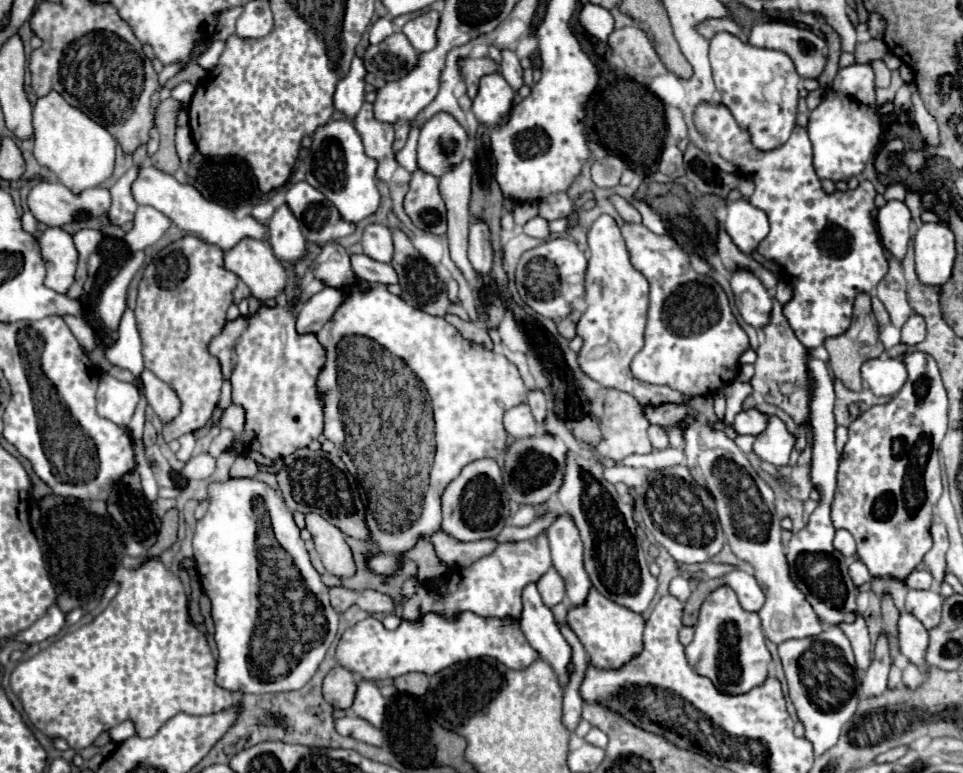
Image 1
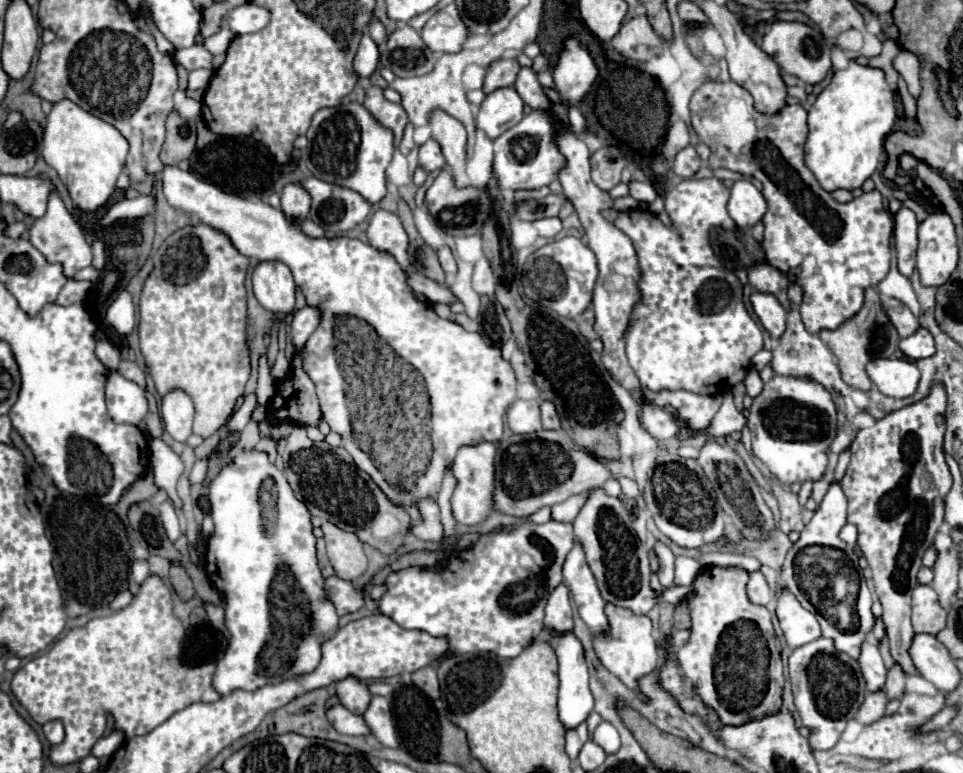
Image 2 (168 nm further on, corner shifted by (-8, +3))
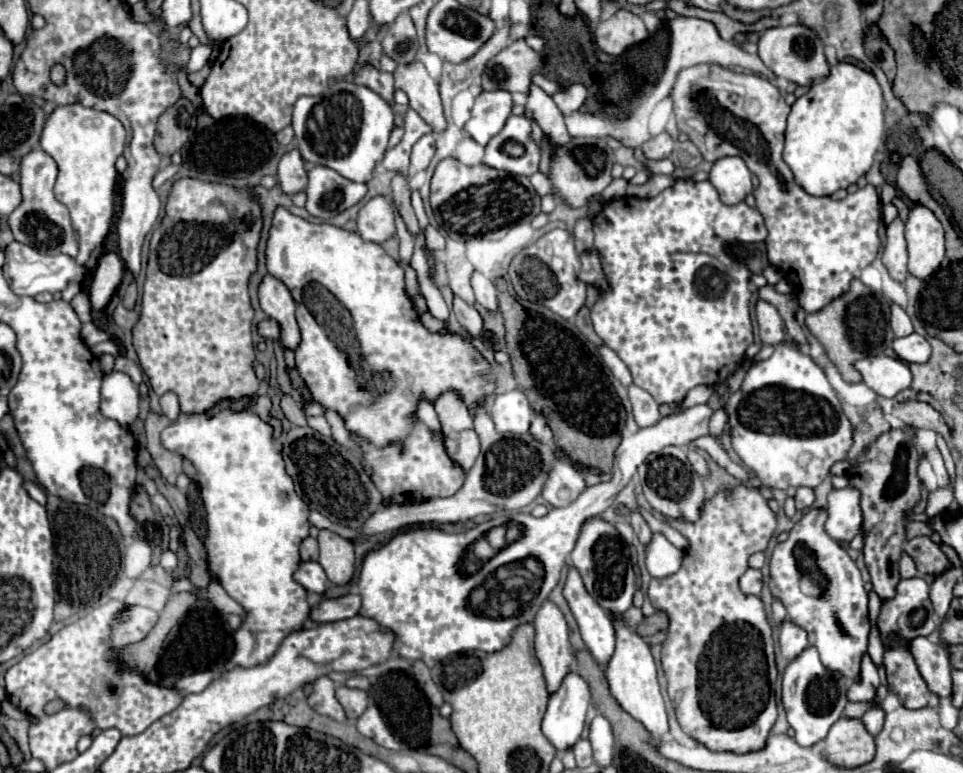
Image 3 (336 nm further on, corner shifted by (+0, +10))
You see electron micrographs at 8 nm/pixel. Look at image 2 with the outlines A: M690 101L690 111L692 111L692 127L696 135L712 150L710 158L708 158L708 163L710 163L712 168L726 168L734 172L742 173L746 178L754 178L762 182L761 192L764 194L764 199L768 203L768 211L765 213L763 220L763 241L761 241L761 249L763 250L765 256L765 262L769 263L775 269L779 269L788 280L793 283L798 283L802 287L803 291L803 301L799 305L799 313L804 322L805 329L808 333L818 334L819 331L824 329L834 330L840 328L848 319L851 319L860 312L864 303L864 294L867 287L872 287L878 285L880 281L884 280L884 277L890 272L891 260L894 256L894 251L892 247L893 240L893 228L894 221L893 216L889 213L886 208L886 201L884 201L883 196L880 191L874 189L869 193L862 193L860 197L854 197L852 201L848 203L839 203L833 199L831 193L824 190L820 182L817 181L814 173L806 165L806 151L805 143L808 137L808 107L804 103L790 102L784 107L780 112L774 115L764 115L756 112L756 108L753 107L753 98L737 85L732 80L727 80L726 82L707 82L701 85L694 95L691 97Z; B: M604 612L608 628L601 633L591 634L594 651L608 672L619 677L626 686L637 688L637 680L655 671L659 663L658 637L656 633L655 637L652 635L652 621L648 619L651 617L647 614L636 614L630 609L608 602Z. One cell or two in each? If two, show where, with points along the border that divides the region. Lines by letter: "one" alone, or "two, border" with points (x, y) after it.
A: one
B: one

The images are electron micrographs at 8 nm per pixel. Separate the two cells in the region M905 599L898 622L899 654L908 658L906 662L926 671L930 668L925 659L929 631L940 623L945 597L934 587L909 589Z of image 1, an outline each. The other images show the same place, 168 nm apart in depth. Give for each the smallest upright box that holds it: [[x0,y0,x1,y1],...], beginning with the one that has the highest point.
[[902,588,945,631],[898,612,930,671]]

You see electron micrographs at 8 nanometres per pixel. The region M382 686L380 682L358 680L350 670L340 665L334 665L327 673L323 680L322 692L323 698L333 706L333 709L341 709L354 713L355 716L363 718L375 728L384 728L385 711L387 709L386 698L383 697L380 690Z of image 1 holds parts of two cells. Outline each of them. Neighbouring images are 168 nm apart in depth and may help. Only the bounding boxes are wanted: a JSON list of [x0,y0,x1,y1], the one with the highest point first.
[[323,665,358,712],[350,680,387,729]]

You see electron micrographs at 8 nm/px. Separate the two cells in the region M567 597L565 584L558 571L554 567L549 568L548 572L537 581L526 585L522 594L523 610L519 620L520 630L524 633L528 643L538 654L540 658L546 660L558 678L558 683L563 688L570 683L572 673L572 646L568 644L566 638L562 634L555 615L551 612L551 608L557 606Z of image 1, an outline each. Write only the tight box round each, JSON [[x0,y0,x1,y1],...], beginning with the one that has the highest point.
[[537,567,567,609],[519,583,572,688]]

